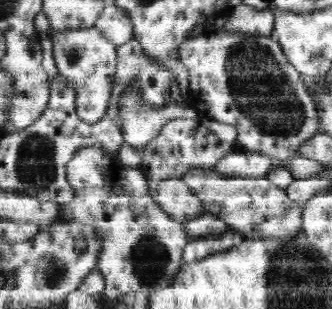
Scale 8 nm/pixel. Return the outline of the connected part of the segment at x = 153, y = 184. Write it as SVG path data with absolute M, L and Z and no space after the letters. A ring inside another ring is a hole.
M180 178L162 181L148 180L148 194L180 224L186 223L188 219L204 211L200 199L190 192L184 180Z

